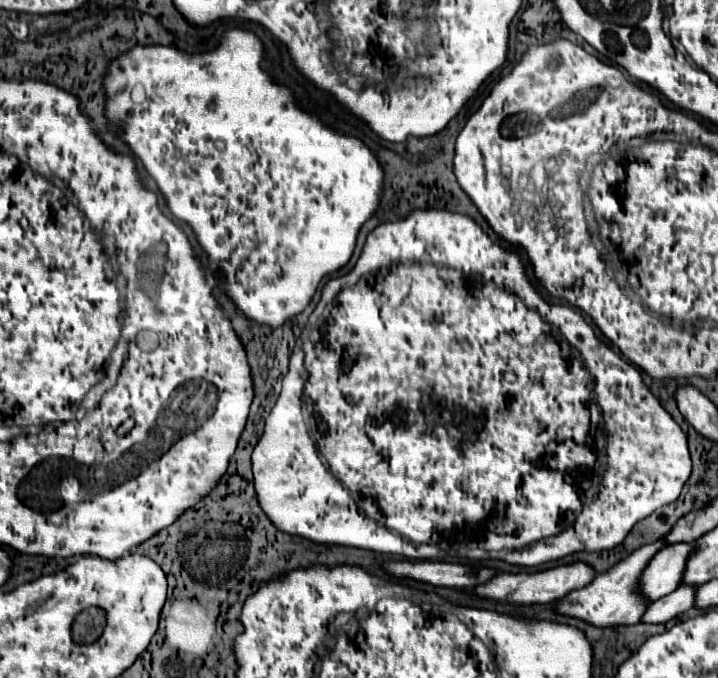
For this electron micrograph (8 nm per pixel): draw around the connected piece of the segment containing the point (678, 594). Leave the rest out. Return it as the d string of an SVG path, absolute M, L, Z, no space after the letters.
M680 585L674 593L650 603L646 607L646 615L642 615L642 623L648 623L648 625L668 623L670 619L688 611L694 603L694 591L696 591L696 587Z

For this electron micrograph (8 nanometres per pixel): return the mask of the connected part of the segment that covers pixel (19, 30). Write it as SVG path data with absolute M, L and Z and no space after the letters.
M8 20L5 25L17 40L24 40L29 35L29 23L26 21Z

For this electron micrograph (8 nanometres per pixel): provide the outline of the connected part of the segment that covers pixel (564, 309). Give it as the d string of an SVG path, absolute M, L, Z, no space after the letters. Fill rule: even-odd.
M426 207L426 209L410 211L400 221L378 225L376 229L368 233L362 257L356 263L354 277L362 273L366 273L366 277L360 277L354 285L342 287L340 277L331 278L324 285L321 304L326 304L326 307L318 315L316 325L312 327L312 335L316 335L316 339L306 339L304 345L302 339L298 340L290 355L288 375L282 381L280 401L276 401L272 413L268 415L264 435L260 437L258 445L252 451L252 471L254 471L254 487L256 487L258 503L264 509L266 517L272 521L272 525L276 525L278 531L304 537L312 543L346 545L346 547L358 547L358 549L368 549L378 553L402 555L410 559L436 559L436 557L442 557L442 549L454 549L454 545L470 545L470 549L524 549L524 556L517 556L514 565L536 567L542 563L556 561L570 553L580 553L580 551L594 553L594 551L614 549L616 545L624 541L624 537L640 519L652 515L654 509L678 499L678 493L682 491L684 483L688 481L692 473L686 433L672 419L672 415L662 407L660 399L652 395L652 391L644 385L640 371L626 359L618 357L604 341L600 341L592 325L584 319L584 315L576 307L548 303L540 295L538 287L532 285L530 277L526 275L526 265L522 263L522 255L516 249L502 245L502 241L486 235L486 231L472 217L438 209L438 207ZM406 261L432 263L432 265L390 265L390 263L406 263ZM594 379L596 379L598 401L594 401ZM604 433L606 433L606 453L604 453L604 441L602 441L602 449L598 445Z

